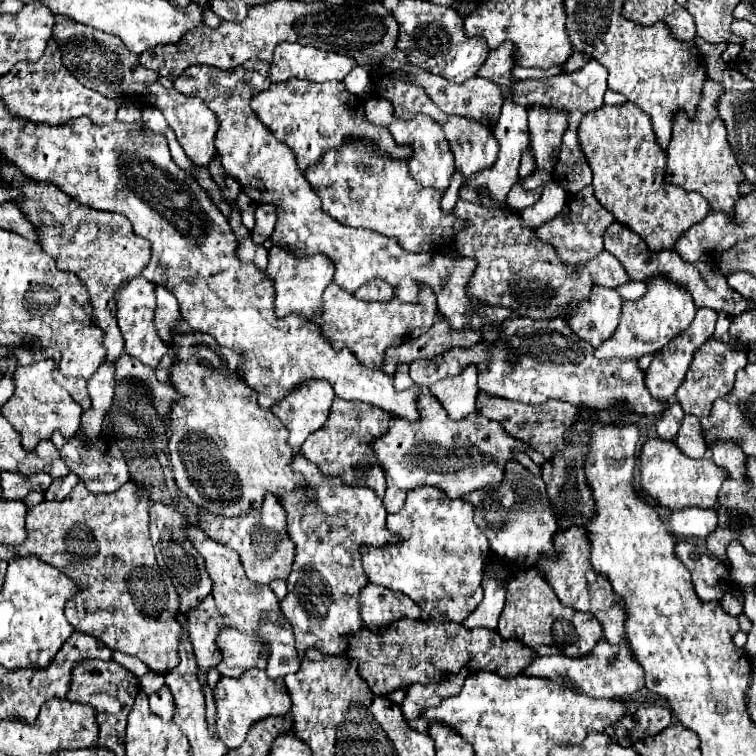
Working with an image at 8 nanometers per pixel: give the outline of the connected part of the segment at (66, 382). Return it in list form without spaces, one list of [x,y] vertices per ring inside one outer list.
[[[54,369],[54,379],[56,383],[60,383],[72,397],[74,401],[82,407],[82,409],[90,409],[90,397],[86,391],[86,381],[84,379],[64,379],[58,369]]]

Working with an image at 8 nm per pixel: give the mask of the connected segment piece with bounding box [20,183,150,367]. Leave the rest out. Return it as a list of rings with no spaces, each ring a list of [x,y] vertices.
[[[38,183],[38,201],[20,201],[20,211],[36,227],[38,243],[48,255],[54,257],[58,269],[76,273],[88,289],[92,317],[104,331],[104,347],[108,351],[106,367],[116,367],[116,359],[124,353],[124,339],[116,323],[116,303],[112,295],[122,281],[140,275],[148,265],[148,241],[140,239],[132,231],[128,219],[118,217],[116,213],[76,205],[72,197],[62,193],[52,183]]]

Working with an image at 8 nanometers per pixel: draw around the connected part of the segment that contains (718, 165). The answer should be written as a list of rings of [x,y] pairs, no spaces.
[[[706,79],[706,89],[702,91],[702,105],[706,105],[706,111],[696,111],[694,119],[690,119],[684,111],[676,111],[672,139],[668,145],[666,181],[682,187],[684,191],[696,191],[704,195],[710,201],[712,211],[732,213],[732,207],[738,199],[738,183],[744,181],[744,173],[732,155],[730,143],[726,139],[726,125],[718,115],[718,101],[722,95],[724,87],[712,79]]]

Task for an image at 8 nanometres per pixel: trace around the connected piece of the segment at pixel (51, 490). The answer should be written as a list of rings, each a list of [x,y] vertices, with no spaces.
[[[68,473],[64,479],[54,479],[52,485],[48,487],[48,491],[44,493],[44,497],[48,501],[60,501],[60,499],[64,499],[74,489],[76,483],[78,483],[78,479],[72,473]]]

